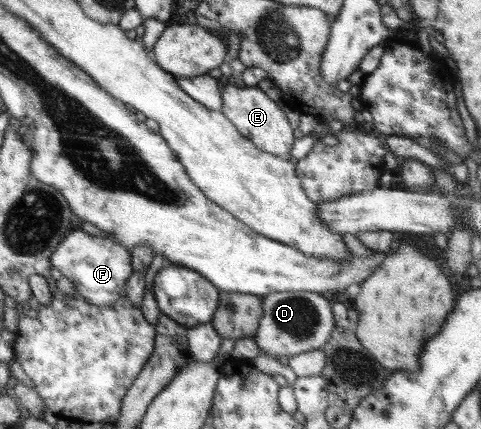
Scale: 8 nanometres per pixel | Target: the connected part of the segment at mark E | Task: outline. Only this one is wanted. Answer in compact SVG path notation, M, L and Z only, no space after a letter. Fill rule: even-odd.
M229 83L222 87L222 90L223 107L220 112L236 125L240 133L249 138L249 141L252 141L259 149L289 159L291 147L293 147L293 129L291 129L283 109L279 109L277 103L273 99L269 99L257 87L237 87L236 84Z

